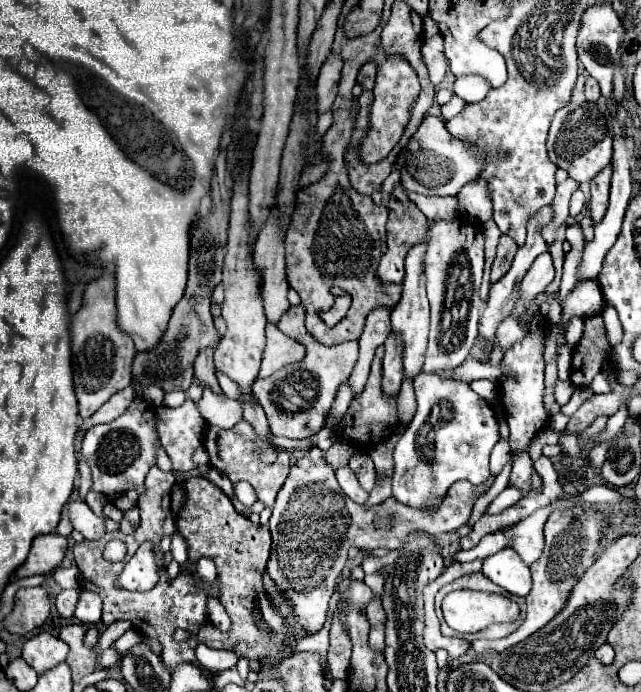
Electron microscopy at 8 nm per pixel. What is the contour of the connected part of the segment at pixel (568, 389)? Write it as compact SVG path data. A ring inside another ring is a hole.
M556 382L556 388L554 388L554 396L556 396L556 402L560 404L560 406L564 406L568 400L570 400L570 396L572 396L572 392L574 392L574 386L570 384L570 382Z

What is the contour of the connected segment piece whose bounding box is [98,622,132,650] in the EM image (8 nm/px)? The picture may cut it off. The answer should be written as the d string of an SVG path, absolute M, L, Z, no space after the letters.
M114 622L114 624L110 624L110 626L106 626L106 630L102 632L102 636L100 636L100 642L98 642L98 648L100 650L106 650L106 648L110 648L112 644L114 644L114 640L116 638L120 638L126 630L130 630L132 628L132 624L130 622Z

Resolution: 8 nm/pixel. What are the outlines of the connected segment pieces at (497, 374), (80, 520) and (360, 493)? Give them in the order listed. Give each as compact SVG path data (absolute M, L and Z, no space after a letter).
M468 356L466 362L462 362L462 366L458 368L452 368L452 370L442 370L442 372L436 372L440 376L446 376L446 378L456 378L456 380L466 380L466 382L472 382L472 380L478 380L478 378L486 378L486 380L492 380L494 384L498 384L498 378L502 378L502 364L498 366L492 366L492 364L482 364L478 362L474 356Z
M70 502L66 506L66 514L76 530L84 534L86 540L100 540L106 534L104 518L96 516L86 502Z
M348 466L336 470L336 480L338 480L340 488L342 488L354 502L358 502L358 504L366 504L366 500L368 500L368 492L358 484L356 474L354 474Z

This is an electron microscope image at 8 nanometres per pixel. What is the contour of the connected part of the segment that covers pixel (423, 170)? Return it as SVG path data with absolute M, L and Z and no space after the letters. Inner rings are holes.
M430 114L422 118L418 130L412 134L406 148L402 148L394 164L394 168L400 172L402 188L424 196L456 196L464 184L478 178L482 166L482 160L476 158L476 150L466 148L462 140L446 132L442 118Z

